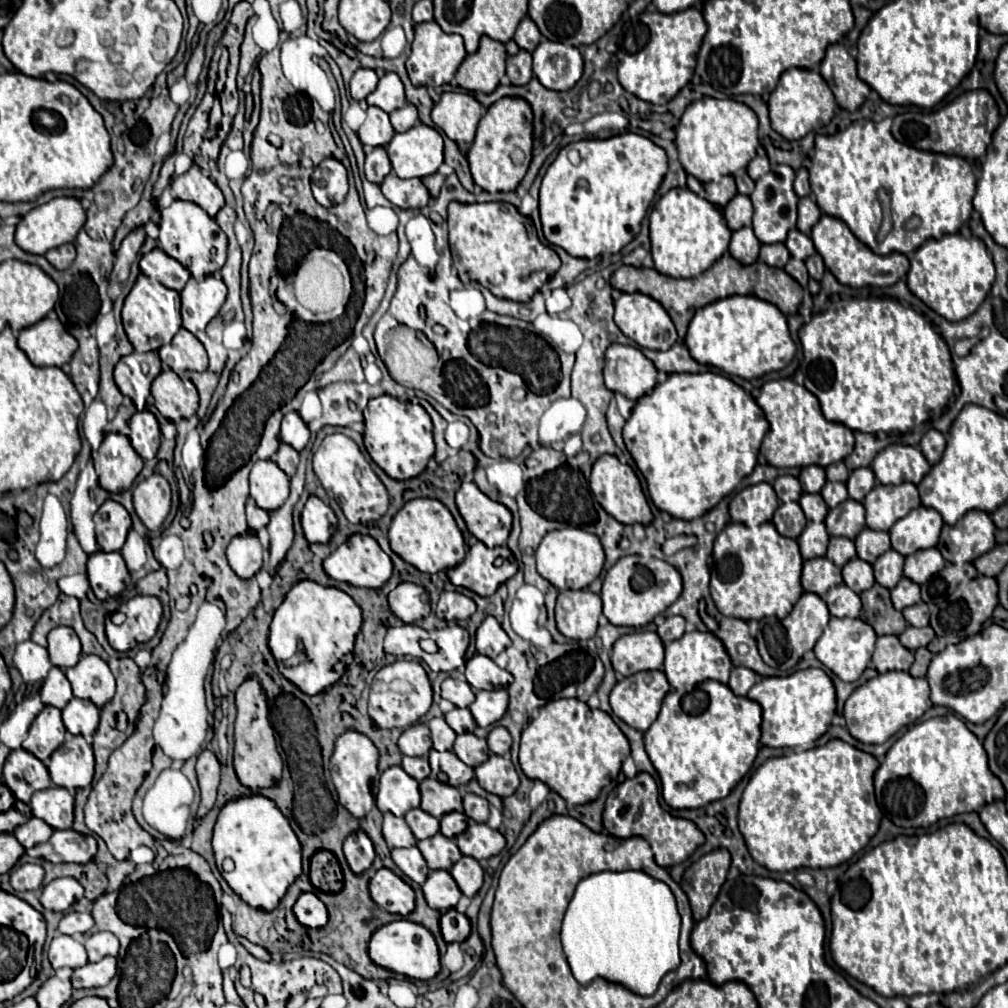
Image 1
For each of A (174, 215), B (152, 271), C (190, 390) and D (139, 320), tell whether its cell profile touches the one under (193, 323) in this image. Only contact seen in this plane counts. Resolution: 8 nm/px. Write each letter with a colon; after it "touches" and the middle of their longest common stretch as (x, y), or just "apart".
A: touches (201, 277)
B: touches (185, 284)
C: apart
D: touches (180, 309)

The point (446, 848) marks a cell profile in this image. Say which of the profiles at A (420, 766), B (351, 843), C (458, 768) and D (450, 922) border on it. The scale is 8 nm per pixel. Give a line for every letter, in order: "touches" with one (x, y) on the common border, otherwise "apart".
A: apart
B: apart
C: apart
D: apart

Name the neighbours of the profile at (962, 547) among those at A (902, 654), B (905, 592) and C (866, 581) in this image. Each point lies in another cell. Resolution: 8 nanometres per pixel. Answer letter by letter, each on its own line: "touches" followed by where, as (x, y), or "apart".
A: apart
B: apart
C: apart

